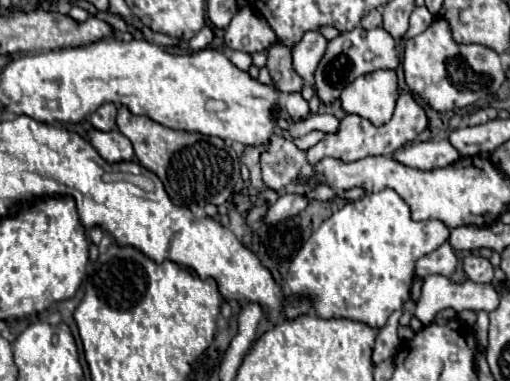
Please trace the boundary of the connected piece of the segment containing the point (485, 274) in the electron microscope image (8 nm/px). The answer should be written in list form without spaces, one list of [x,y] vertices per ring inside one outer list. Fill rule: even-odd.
[[[470,255],[462,261],[462,267],[468,275],[470,281],[476,281],[476,283],[490,283],[494,279],[494,269],[490,265],[488,259],[480,257],[480,255]]]

